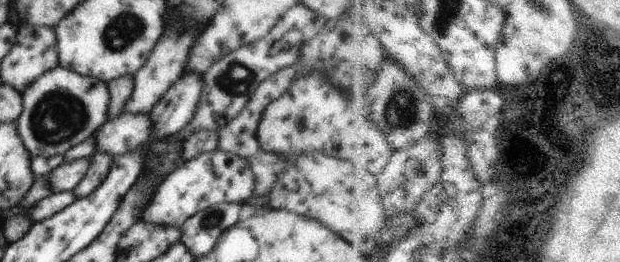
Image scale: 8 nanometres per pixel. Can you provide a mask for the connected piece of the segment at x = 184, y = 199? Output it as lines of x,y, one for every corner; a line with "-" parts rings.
218,149
200,154
194,160
184,162
184,164
173,169
154,193
152,203
148,203
150,204
148,210
144,207
142,220
148,220
148,224
154,223
154,226
180,228
197,212
219,203
242,205
254,192
254,176
250,163
241,156

